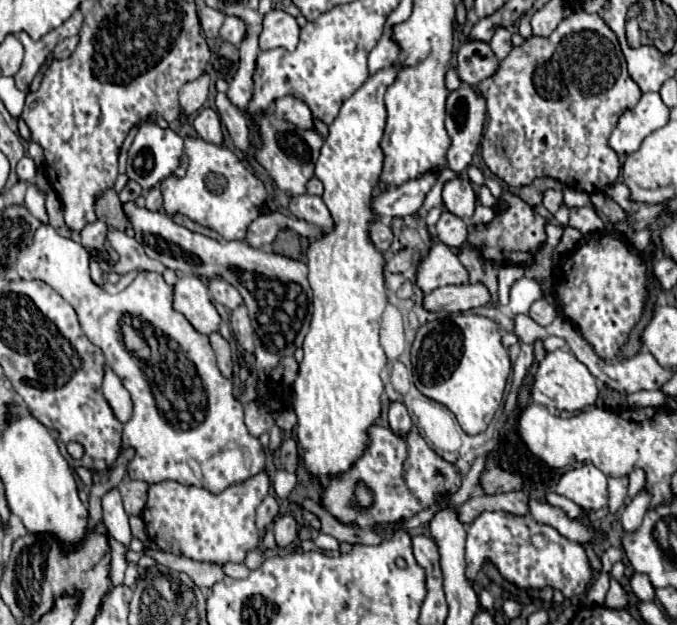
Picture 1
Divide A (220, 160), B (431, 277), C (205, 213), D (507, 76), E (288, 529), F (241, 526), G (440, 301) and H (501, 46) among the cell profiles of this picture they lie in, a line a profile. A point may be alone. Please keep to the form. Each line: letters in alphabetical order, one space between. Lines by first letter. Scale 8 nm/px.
A C
B
D
E
F
G
H

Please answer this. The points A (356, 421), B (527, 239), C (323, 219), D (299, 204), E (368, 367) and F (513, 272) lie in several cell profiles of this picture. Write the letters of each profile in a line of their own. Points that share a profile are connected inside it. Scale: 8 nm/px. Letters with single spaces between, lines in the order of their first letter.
A E
B
C D
F

